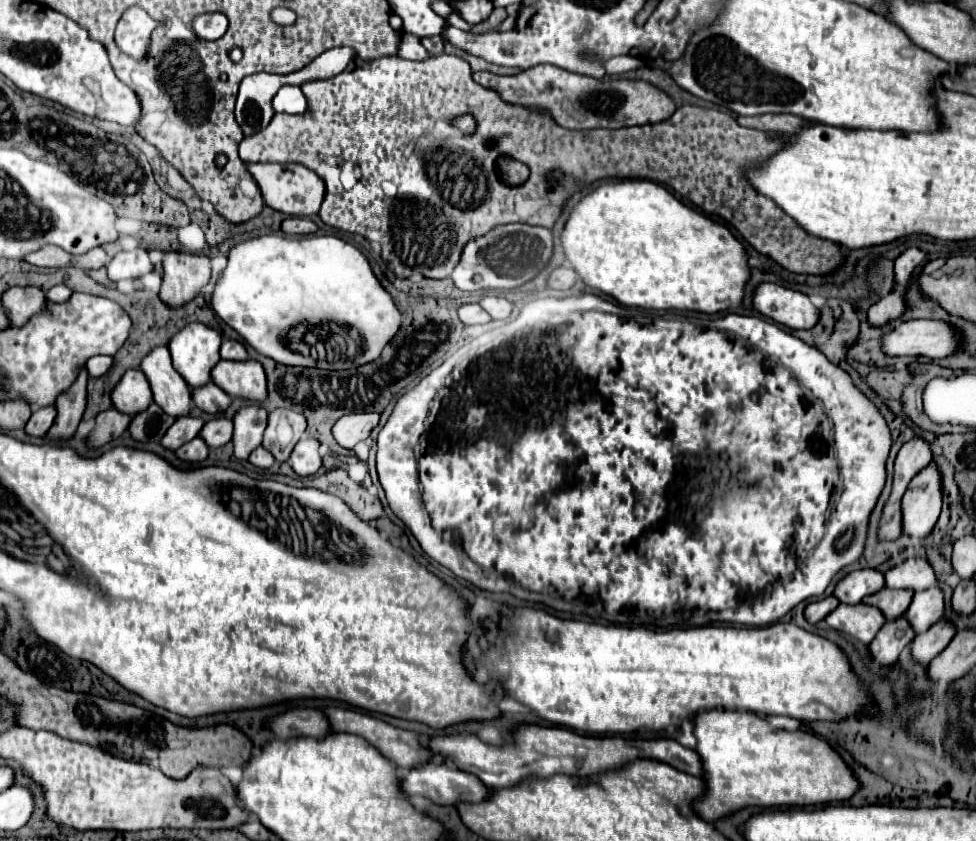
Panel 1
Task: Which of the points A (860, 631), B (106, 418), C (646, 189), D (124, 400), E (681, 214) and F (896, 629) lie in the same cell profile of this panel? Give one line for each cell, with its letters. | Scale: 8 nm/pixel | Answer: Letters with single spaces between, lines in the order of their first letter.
A
B
C E
D
F

